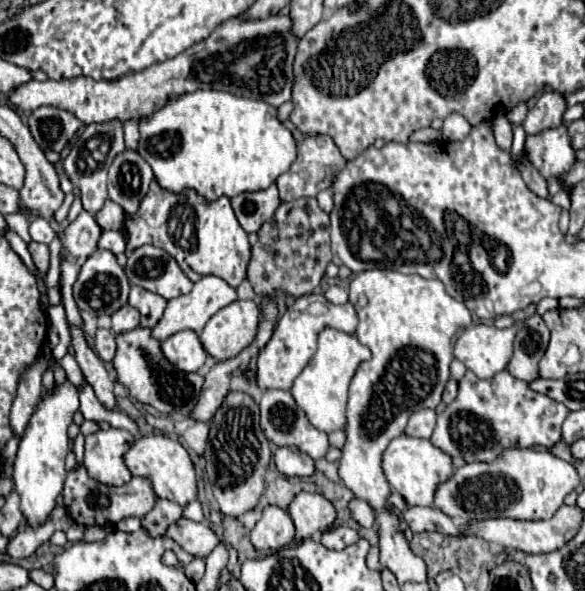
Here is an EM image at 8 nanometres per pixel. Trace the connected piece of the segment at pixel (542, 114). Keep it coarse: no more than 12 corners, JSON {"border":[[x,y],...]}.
{"border":[[544,93],[528,111],[524,129],[538,135],[562,125],[566,101]]}

